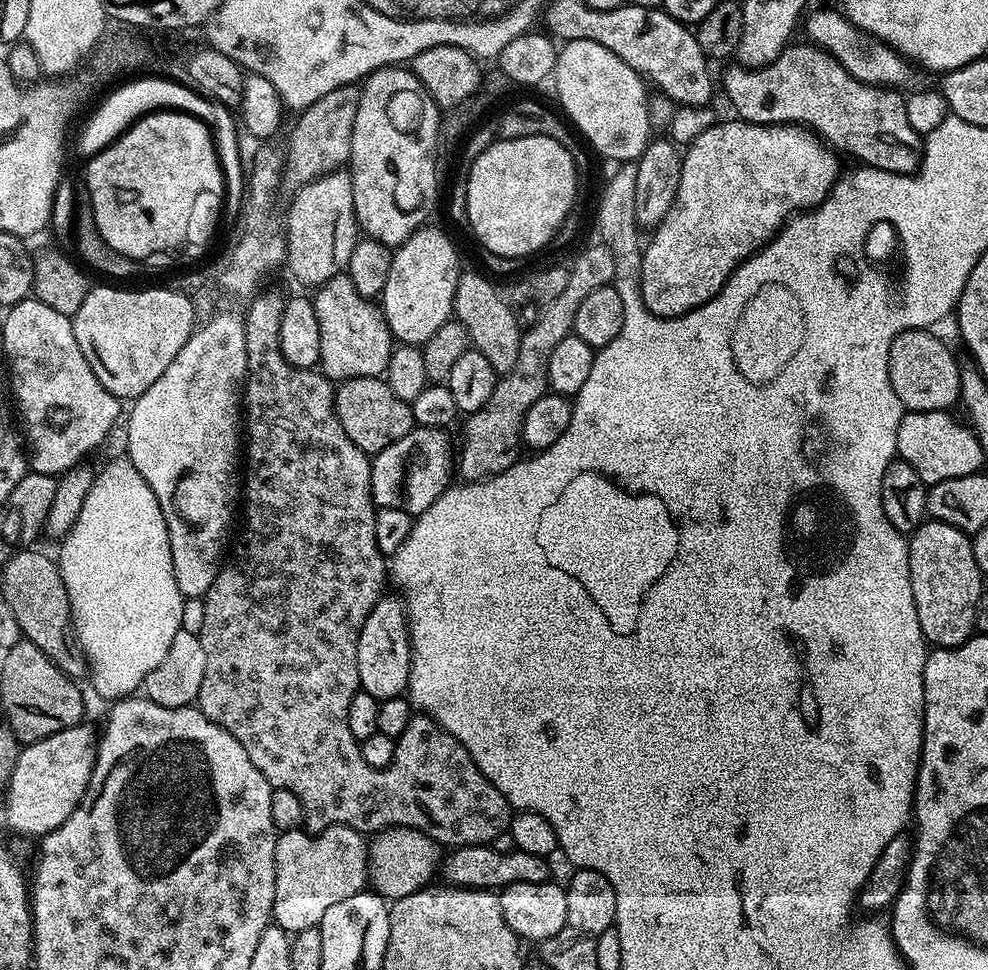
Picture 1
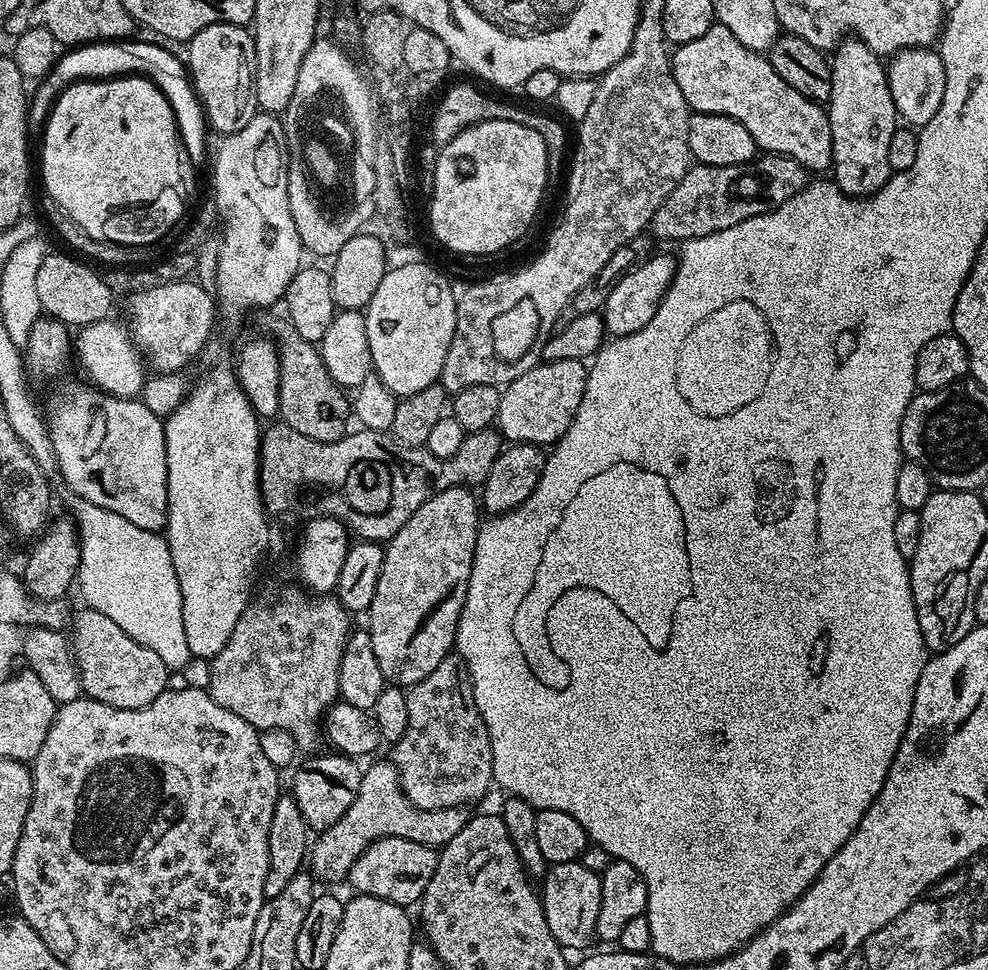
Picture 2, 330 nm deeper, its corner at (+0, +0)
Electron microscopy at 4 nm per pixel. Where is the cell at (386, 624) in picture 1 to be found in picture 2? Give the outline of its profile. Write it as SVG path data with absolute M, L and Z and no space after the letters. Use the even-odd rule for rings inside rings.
M447 488L434 494L434 498L422 502L422 506L414 510L402 530L398 530L398 534L387 541L377 590L366 611L366 630L374 645L378 667L382 669L384 679L389 685L405 690L411 688L412 685L422 682L422 678L432 673L438 662L442 662L442 658L453 651L458 618L466 600L466 586L470 578L470 566L474 562L474 546L481 523L482 508L478 503L477 493L470 488Z

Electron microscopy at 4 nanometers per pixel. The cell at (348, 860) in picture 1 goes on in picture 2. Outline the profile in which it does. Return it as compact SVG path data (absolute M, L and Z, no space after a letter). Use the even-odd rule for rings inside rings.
M391 762L372 764L363 769L358 798L334 822L334 826L323 829L320 836L310 844L310 872L317 881L341 880L347 877L357 858L374 842L382 838L410 838L410 842L422 842L437 850L444 847L462 826L466 826L470 812L467 807L447 808L446 810L422 810L406 798L400 788L400 777L396 775L396 766Z

